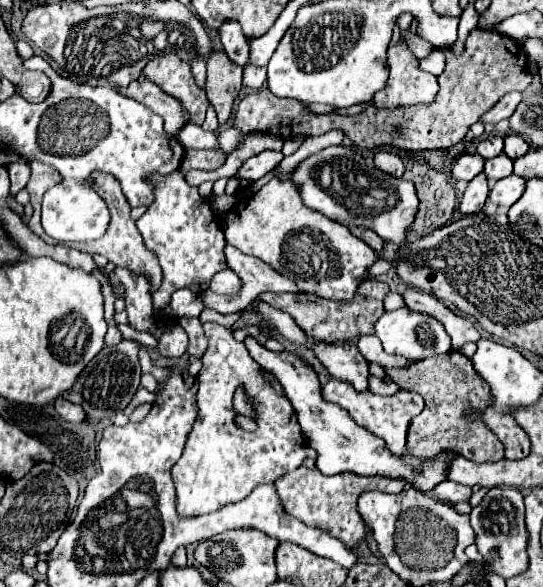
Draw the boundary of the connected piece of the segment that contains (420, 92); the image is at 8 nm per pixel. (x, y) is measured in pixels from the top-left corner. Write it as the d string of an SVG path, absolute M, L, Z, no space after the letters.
M401 37L399 43L389 47L387 67L389 67L389 79L387 79L387 85L379 93L375 93L375 99L373 99L375 107L393 109L393 107L401 107L401 105L419 105L419 103L429 105L431 101L435 101L437 91L439 91L437 77L431 75L431 73L425 73L417 67L417 57L409 51L403 37Z

